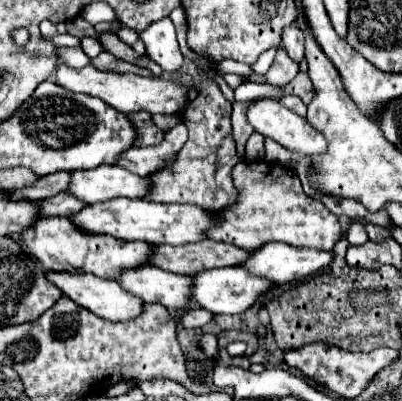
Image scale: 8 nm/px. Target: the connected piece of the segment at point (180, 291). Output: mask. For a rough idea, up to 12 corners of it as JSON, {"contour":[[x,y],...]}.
{"contour":[[150,264],[122,270],[116,282],[142,302],[182,308],[190,276]]}

